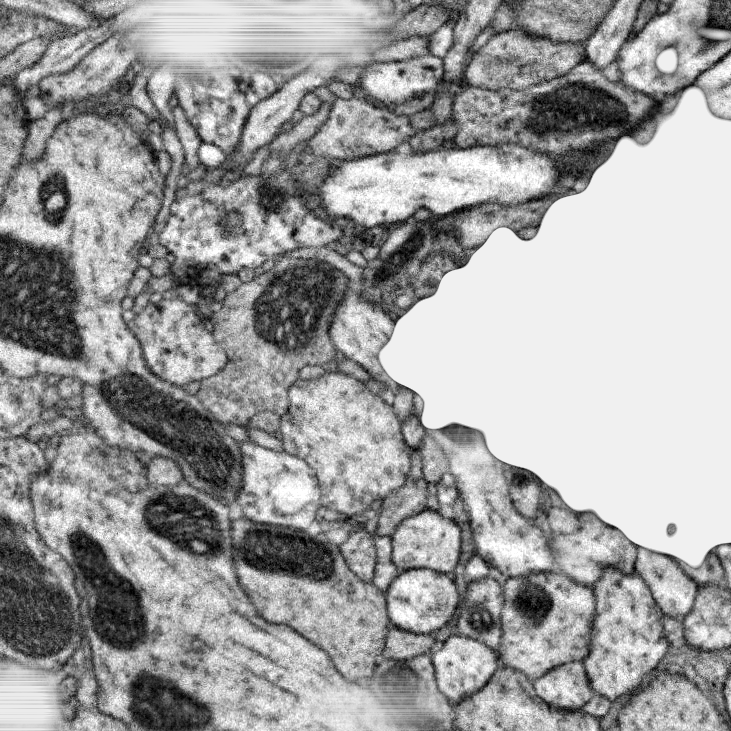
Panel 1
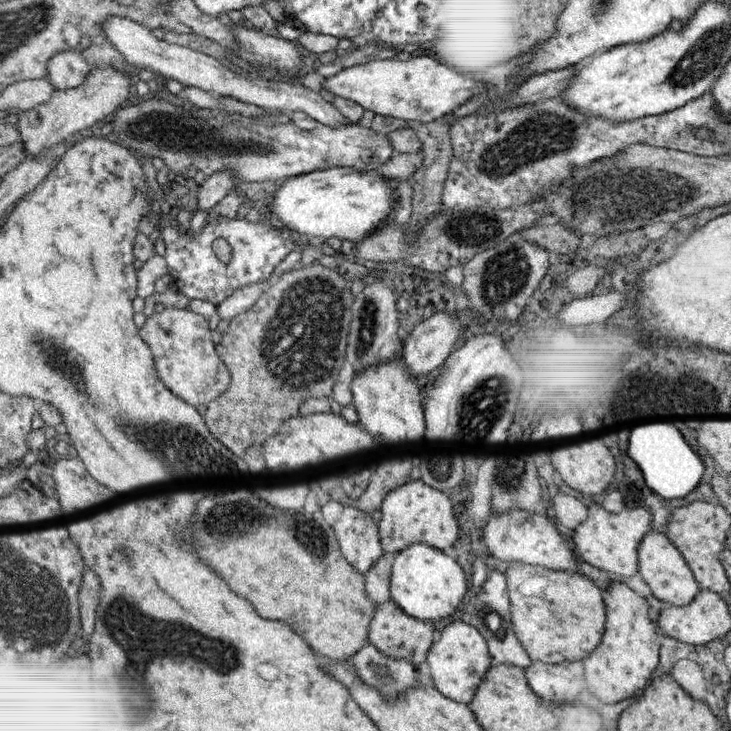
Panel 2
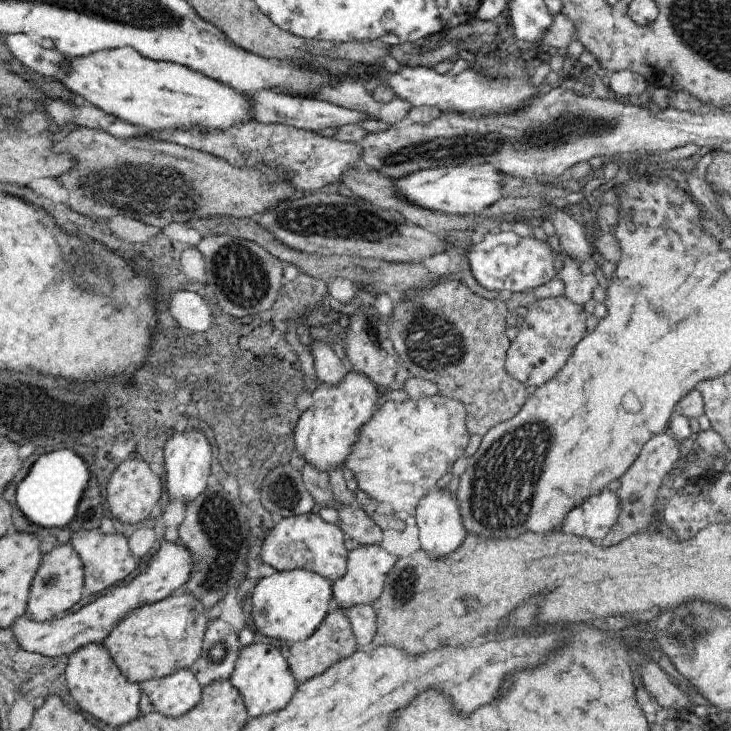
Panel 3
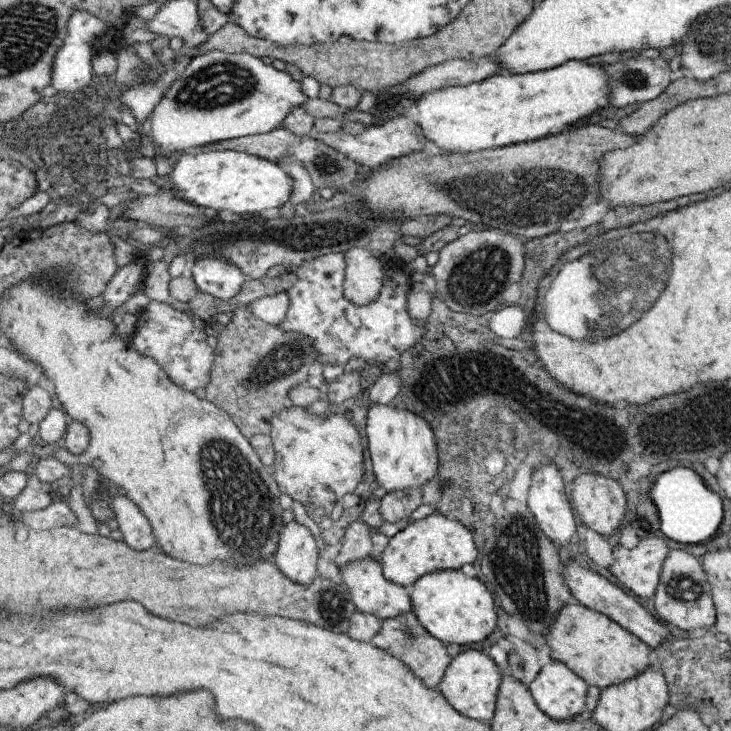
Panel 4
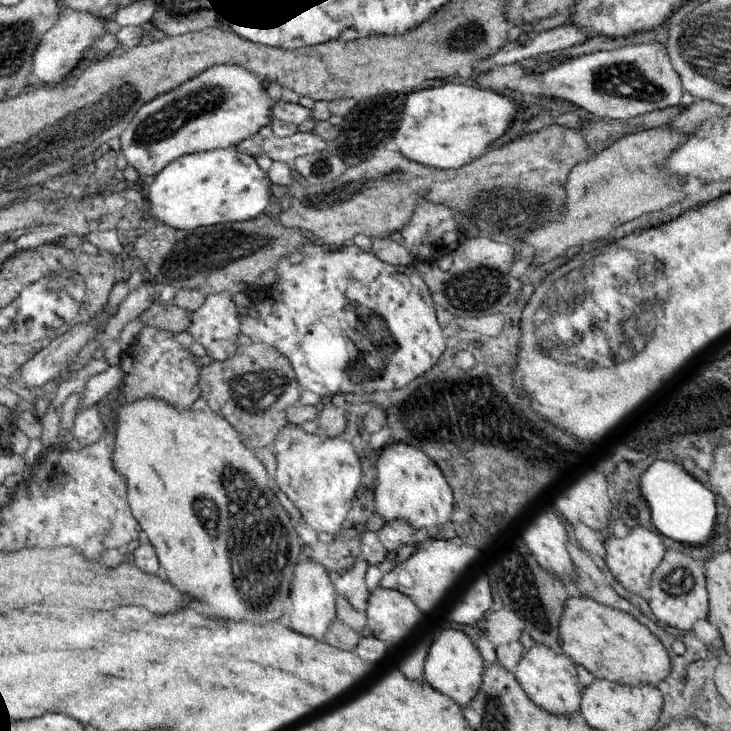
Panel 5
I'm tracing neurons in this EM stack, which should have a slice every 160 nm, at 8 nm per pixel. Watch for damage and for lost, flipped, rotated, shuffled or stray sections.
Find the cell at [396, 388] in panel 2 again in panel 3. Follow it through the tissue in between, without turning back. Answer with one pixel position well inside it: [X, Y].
[322, 434]

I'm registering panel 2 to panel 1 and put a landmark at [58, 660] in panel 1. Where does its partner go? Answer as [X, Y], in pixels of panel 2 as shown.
[57, 651]

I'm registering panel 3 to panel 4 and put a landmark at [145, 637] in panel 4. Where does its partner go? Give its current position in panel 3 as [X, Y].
[585, 637]

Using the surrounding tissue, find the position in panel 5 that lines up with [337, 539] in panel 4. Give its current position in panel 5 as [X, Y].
[348, 553]

